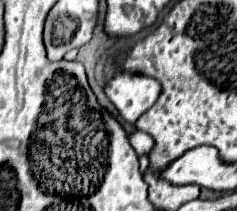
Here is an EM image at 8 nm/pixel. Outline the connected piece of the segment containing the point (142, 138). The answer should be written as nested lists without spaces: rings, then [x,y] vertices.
[[[135,131],[131,133],[131,145],[137,151],[137,155],[149,155],[153,149],[153,137],[149,137],[143,131]]]

